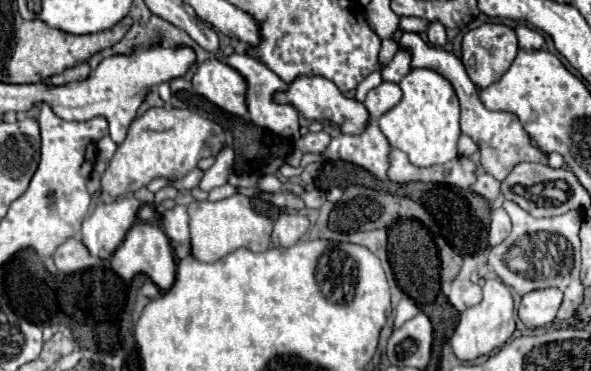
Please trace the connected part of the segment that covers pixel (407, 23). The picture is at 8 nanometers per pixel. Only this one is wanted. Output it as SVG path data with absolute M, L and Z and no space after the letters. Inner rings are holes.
M402 16L400 18L400 24L398 24L398 28L396 28L396 32L394 32L394 40L398 42L398 36L402 36L402 32L416 32L416 34L420 34L420 32L424 32L428 28L428 22L426 20L422 20L422 18L406 18L406 16Z

